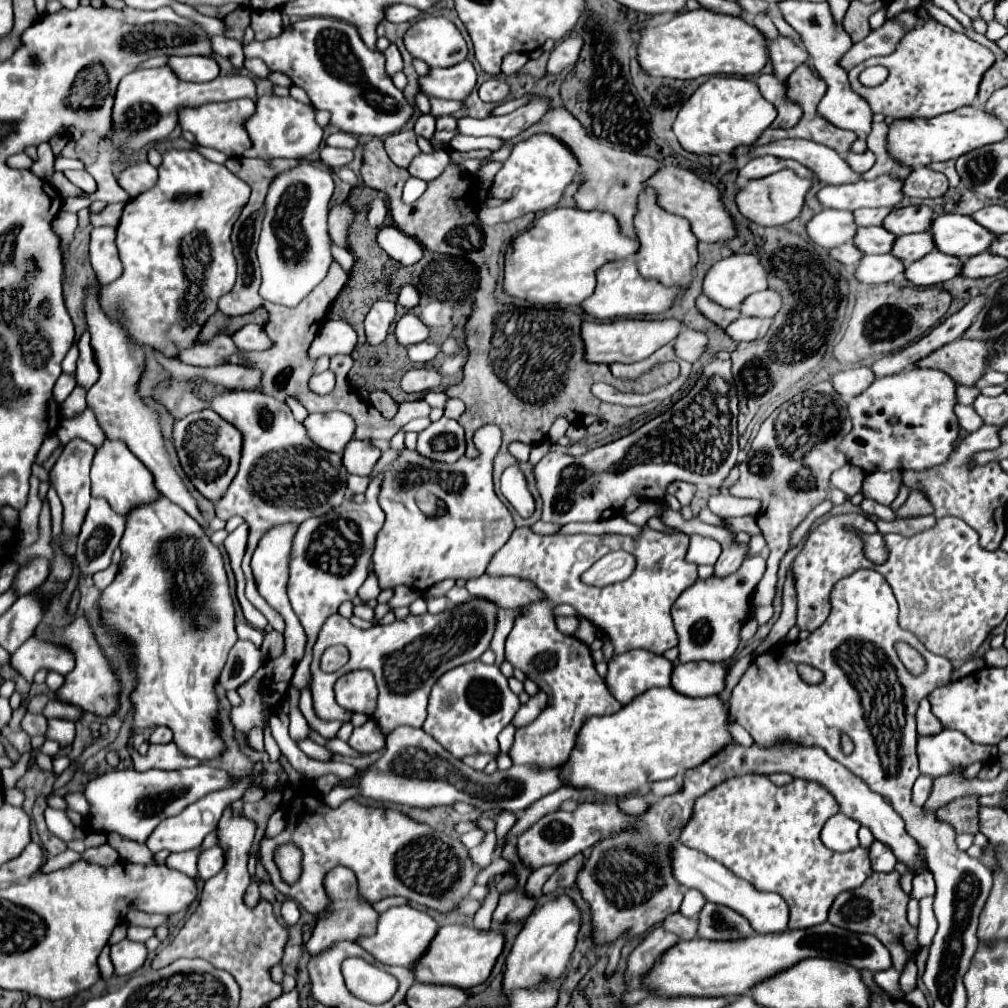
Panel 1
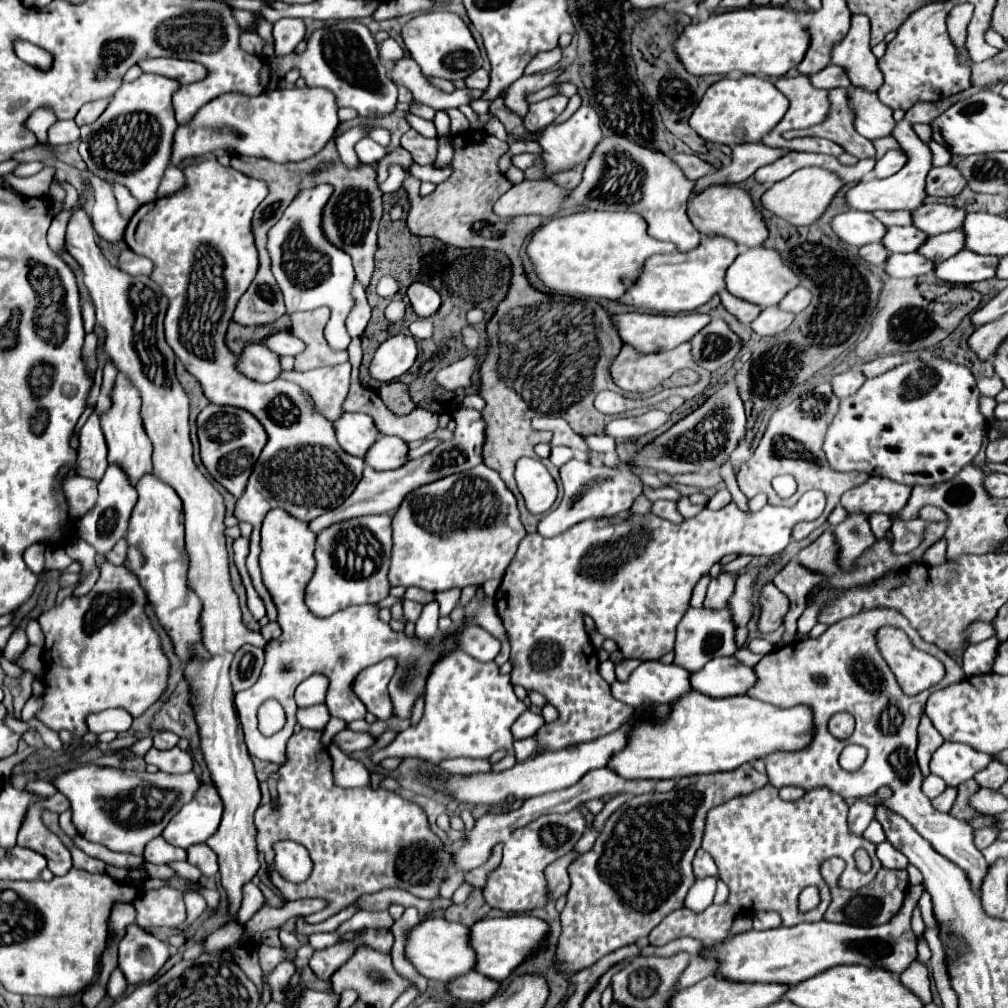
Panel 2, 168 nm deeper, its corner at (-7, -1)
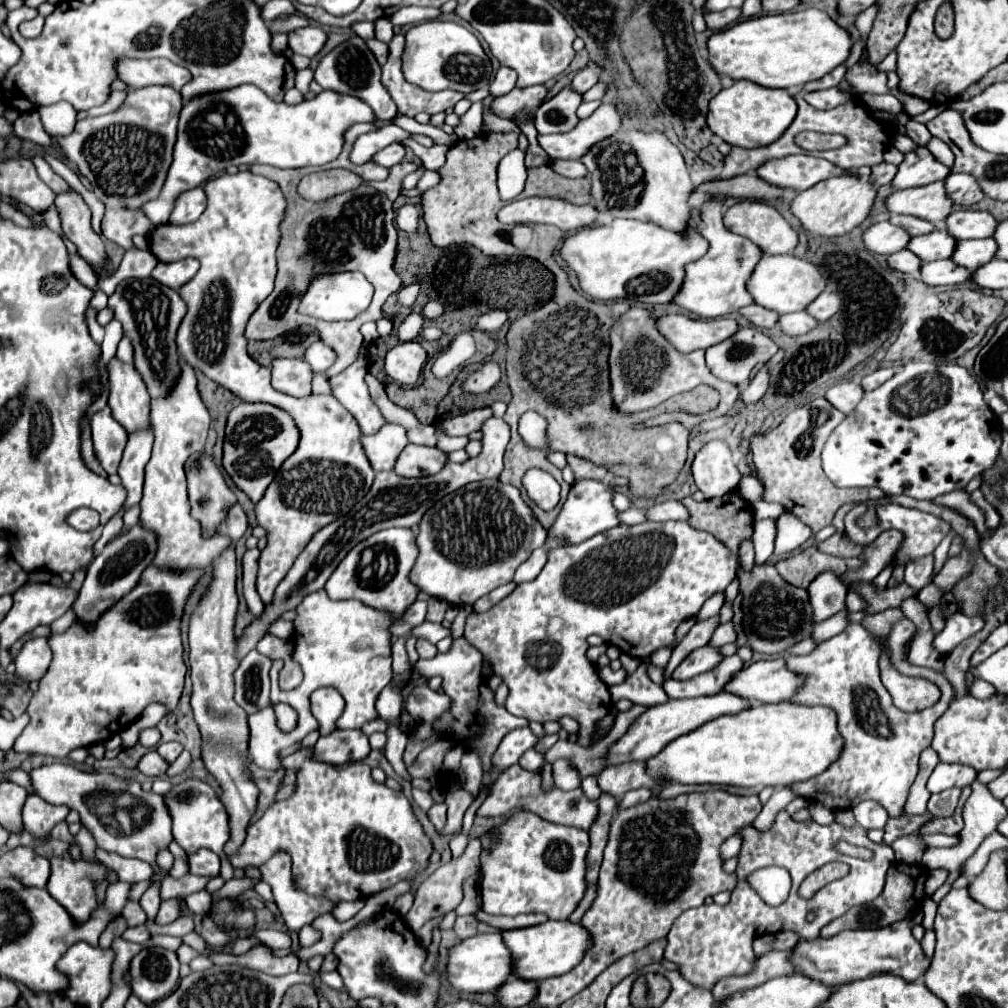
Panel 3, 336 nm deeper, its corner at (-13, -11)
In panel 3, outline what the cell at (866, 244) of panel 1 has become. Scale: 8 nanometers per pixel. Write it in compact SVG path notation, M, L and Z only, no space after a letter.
M933 231L921 237L913 237L909 243L909 251L919 255L923 261L949 259L955 253L957 239L949 235L949 231Z

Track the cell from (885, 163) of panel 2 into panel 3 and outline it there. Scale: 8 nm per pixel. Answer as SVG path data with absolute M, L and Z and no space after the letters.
M919 147L915 151L905 153L903 163L899 165L899 171L893 179L893 187L907 189L907 187L923 187L933 181L945 181L951 173L949 167L945 167L941 161L937 161L927 147Z

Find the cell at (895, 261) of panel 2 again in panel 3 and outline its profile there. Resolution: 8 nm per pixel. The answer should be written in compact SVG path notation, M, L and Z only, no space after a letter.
M931 261L923 263L919 279L927 285L941 285L941 287L953 287L967 283L971 279L973 271L967 267L959 267L955 261Z

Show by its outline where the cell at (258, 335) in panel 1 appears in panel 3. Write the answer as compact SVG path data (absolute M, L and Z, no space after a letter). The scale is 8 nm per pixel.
M317 341L305 351L305 361L313 367L315 373L325 373L335 363L335 351L327 347L325 343Z

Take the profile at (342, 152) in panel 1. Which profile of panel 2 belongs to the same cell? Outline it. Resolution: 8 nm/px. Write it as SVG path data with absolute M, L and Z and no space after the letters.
M361 139L361 141L355 145L355 153L357 153L357 157L359 157L361 163L369 165L369 163L379 161L379 159L387 153L387 149L381 147L381 145L377 145L377 143L371 141L371 139Z

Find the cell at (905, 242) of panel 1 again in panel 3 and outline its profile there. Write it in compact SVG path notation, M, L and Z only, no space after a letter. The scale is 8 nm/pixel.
M989 237L989 239L967 239L967 241L959 241L951 259L955 263L975 271L983 263L989 263L991 259L995 259L995 251L997 251L997 243L993 237Z

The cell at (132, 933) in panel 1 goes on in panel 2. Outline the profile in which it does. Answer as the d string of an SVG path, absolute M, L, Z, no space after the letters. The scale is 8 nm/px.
M197 893L185 894L184 903L187 910L187 919L183 924L177 927L182 932L186 931L195 919L199 919L199 917L201 917L201 913L205 911L205 905L207 905L207 903L205 903L205 899L203 899L201 895L197 895Z

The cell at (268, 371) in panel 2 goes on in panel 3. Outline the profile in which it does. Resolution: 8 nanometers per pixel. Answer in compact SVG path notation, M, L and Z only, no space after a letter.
M275 359L271 371L273 371L271 381L273 389L293 397L311 395L313 371L305 359Z

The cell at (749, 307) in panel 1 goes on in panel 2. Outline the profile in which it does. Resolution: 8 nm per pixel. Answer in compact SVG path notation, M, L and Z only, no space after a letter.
M795 287L791 293L785 295L785 299L781 299L779 309L785 309L789 313L801 313L811 301L811 293L805 287Z

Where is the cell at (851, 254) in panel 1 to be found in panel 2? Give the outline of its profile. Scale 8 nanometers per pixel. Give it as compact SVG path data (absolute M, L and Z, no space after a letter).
M869 243L869 245L863 245L859 247L859 255L867 261L867 263L873 263L873 265L883 265L889 251L881 245L881 243Z

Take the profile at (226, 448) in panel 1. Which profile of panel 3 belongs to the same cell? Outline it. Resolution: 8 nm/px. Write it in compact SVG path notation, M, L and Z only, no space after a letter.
M239 403L229 413L223 445L223 467L231 475L235 485L243 489L253 503L257 503L271 479L275 479L275 471L279 471L279 465L283 465L287 455L295 453L297 445L299 431L295 431L295 419L291 419L287 411L271 407L269 403Z

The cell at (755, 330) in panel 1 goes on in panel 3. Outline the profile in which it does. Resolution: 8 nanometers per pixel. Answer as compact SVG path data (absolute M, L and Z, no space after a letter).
M797 311L797 313L787 313L779 317L779 325L787 335L803 335L817 327L817 319L809 315L807 311Z

